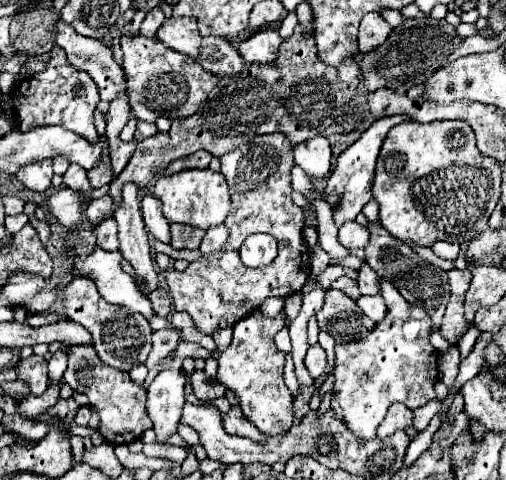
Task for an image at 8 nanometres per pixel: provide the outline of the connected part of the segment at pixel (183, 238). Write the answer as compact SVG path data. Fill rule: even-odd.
M170 225L170 245L176 249L198 249L206 231L192 225Z

